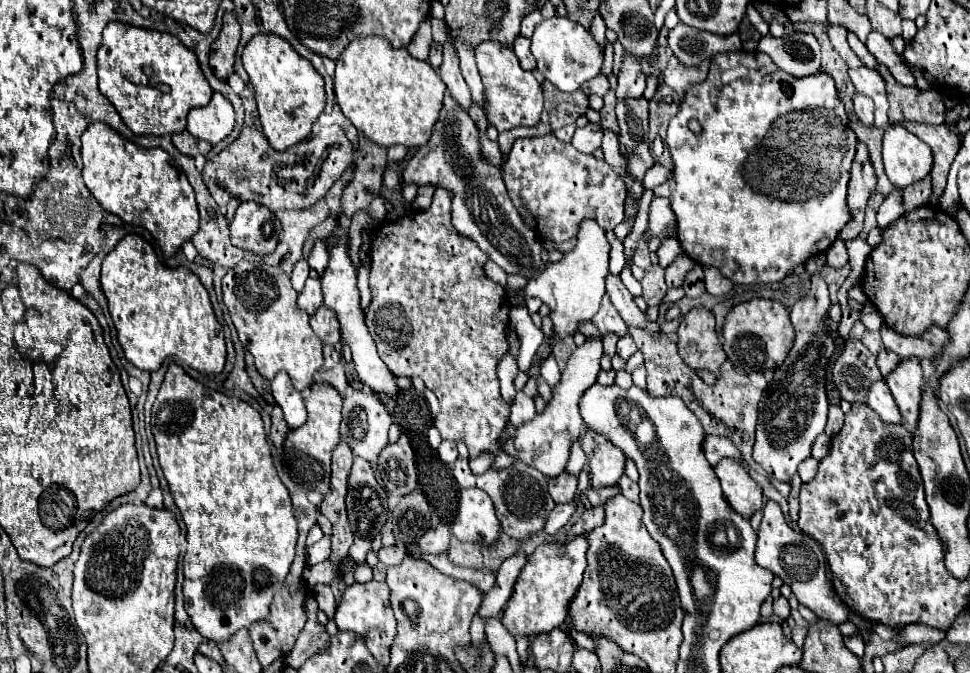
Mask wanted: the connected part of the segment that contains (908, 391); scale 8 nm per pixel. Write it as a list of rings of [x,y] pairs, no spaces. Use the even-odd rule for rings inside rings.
[[[903,359],[889,375],[889,389],[903,413],[903,425],[909,429],[917,427],[919,401],[921,401],[921,385],[923,385],[923,369],[919,359]]]

